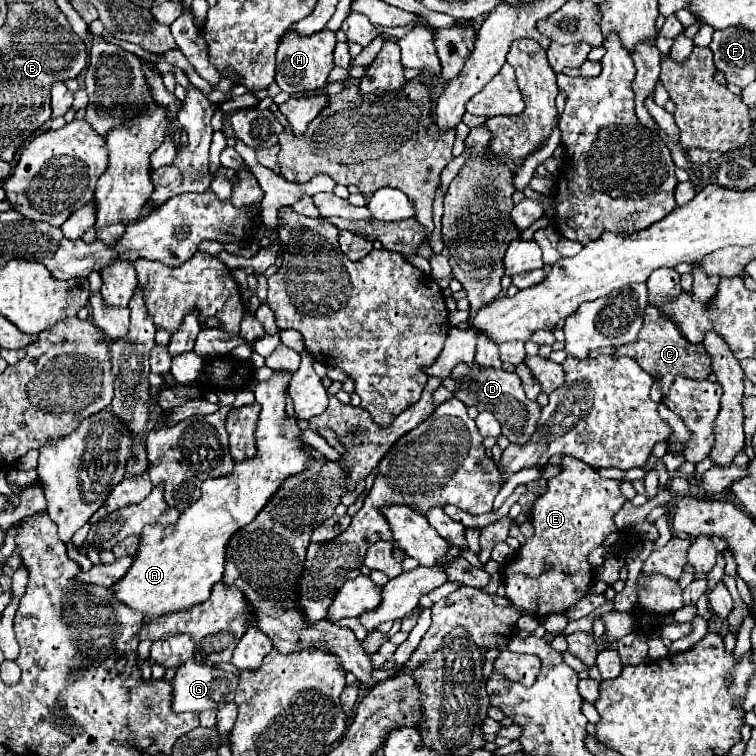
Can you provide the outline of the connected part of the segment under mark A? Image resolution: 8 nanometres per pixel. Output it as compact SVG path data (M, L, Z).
M273 370L273 376L269 380L259 382L253 390L257 402L261 404L261 416L259 416L257 434L255 434L257 436L257 456L243 464L237 464L229 476L205 480L201 486L201 498L193 506L189 506L173 526L167 526L167 528L145 526L143 528L129 572L117 584L111 586L111 592L117 596L119 602L123 602L125 606L129 606L133 610L143 612L145 616L149 616L149 620L155 620L163 614L193 608L209 598L213 584L217 584L223 578L225 546L227 546L229 538L257 516L257 512L269 502L269 498L275 494L275 490L287 476L305 470L309 464L305 444L299 440L301 430L297 426L297 420L285 416L285 392L287 392L291 376L293 376L293 372L289 372L289 370Z

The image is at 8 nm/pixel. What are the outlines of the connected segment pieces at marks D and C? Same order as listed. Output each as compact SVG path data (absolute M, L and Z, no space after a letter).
M477 362L473 366L457 364L457 368L453 368L453 376L449 380L443 380L443 386L453 394L453 398L463 400L467 408L479 406L479 412L493 412L509 442L525 444L533 436L539 420L539 406L535 400L531 402L525 398L521 380L515 372L505 372L503 368L481 368Z
M655 306L645 308L643 326L639 330L637 340L629 342L625 346L615 346L613 356L635 358L639 362L639 366L657 380L663 396L669 392L669 388L677 376L691 378L691 380L705 380L711 374L711 360L705 354L703 346L697 348L697 344L689 344L689 340L685 340L685 336L681 336L681 332L677 332L677 324L673 324L673 320L669 320L669 316L661 316L661 310Z

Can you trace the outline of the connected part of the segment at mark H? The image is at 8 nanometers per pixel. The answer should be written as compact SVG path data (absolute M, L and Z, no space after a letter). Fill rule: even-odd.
M289 30L277 48L277 70L275 70L275 82L283 92L295 94L301 90L315 90L321 88L327 82L329 72L333 70L333 50L335 50L337 38L331 30L315 32L313 36L297 36L297 32Z

